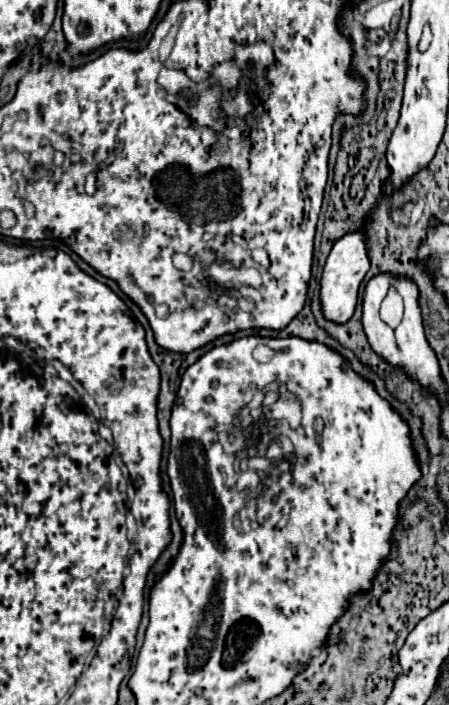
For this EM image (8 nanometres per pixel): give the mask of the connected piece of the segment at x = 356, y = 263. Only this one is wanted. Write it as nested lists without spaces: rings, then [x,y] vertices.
[[[356,231],[338,239],[328,255],[328,261],[324,265],[324,273],[320,279],[320,305],[322,305],[322,315],[328,321],[338,325],[344,325],[350,321],[356,309],[358,289],[366,273],[368,273],[368,251],[366,251],[364,237],[360,237],[360,233]]]

